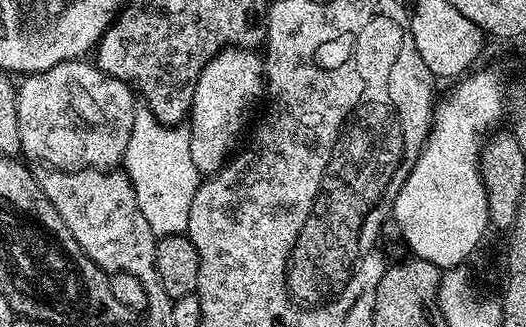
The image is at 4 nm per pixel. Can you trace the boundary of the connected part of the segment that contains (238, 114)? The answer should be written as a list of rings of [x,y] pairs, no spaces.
[[[236,45],[217,52],[201,69],[195,82],[189,116],[189,153],[193,153],[193,165],[199,170],[200,176],[214,175],[227,162],[232,154],[231,146],[243,131],[243,122],[247,119],[251,102],[264,94],[263,59],[260,52],[258,55],[247,49],[246,46]]]

